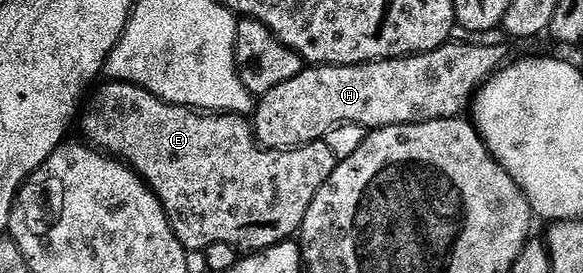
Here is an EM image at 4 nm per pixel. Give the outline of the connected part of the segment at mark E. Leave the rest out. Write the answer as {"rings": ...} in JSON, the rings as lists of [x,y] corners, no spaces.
{"rings":[[[105,81],[90,99],[88,96],[79,123],[80,119],[84,142],[124,161],[144,180],[161,203],[173,238],[189,253],[204,252],[213,243],[231,245],[241,253],[256,253],[292,240],[300,232],[315,193],[319,193],[339,162],[323,141],[283,151],[262,149],[255,142],[248,118],[176,107],[133,83]]]}

